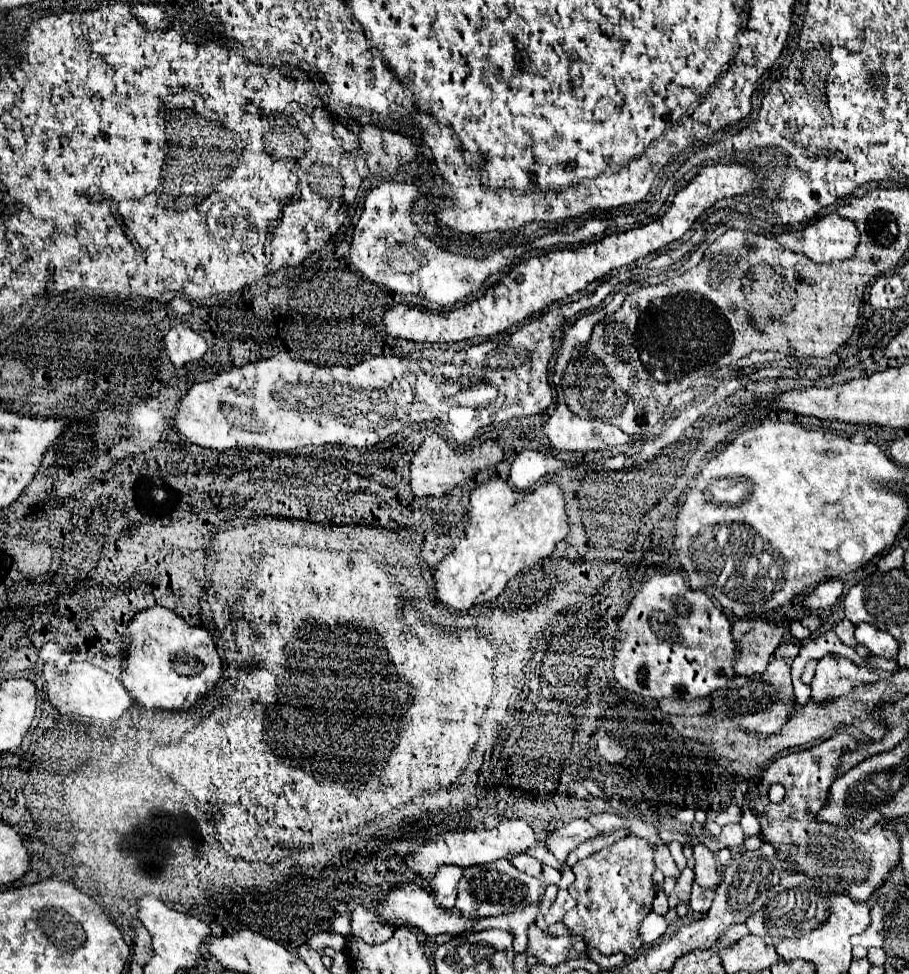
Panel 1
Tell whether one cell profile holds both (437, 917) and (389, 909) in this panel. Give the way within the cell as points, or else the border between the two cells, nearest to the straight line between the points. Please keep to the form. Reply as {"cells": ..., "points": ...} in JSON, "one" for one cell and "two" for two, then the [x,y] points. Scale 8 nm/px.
{"cells":"one","points":[[413,912]]}

